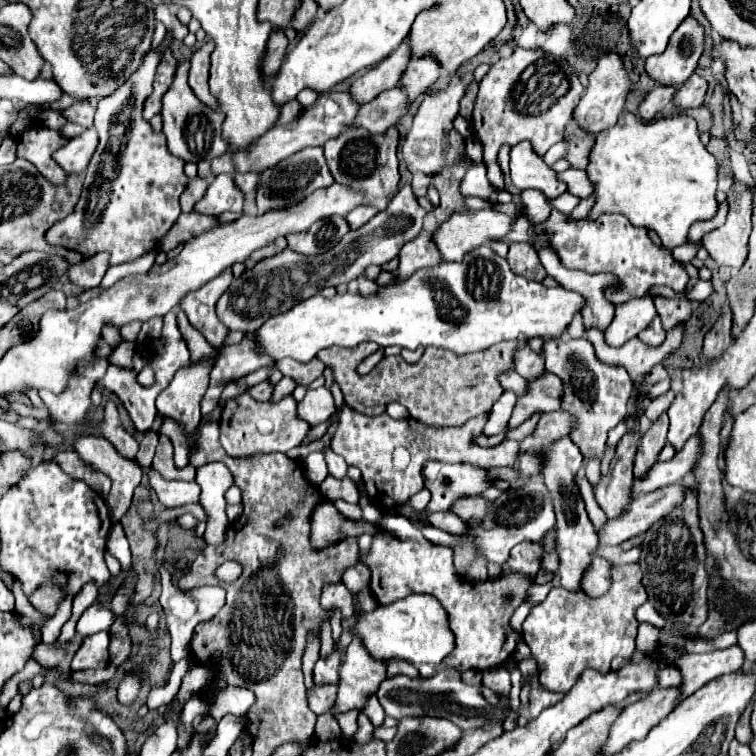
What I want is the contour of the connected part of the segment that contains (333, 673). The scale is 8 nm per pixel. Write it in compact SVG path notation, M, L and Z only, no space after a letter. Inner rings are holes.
M338 652L320 658L314 666L314 682L316 684L336 684L336 680L340 678L340 656Z

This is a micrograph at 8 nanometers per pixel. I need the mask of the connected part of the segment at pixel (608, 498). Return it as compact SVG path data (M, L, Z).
M626 432L622 440L618 442L616 460L610 470L610 480L606 484L598 484L594 488L594 496L600 504L600 508L606 512L608 518L620 516L624 508L634 500L632 496L632 460L636 456L636 450L640 446L640 432Z

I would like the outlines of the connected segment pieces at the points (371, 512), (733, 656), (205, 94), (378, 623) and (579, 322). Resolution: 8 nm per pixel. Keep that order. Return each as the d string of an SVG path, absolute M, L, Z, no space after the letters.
M366 504L362 506L362 518L361 520L367 522L374 522L383 516L383 511L378 506L374 504Z
M690 644L688 648L690 652L676 662L684 678L684 686L676 706L686 699L686 696L696 692L696 688L700 688L702 684L726 672L734 672L734 668L738 670L740 664L744 664L744 654L738 646L730 646L724 650L702 650L700 646Z
M206 42L204 46L200 46L194 56L190 58L190 78L188 84L194 90L194 94L200 98L200 102L204 102L208 108L216 110L218 104L214 100L214 96L208 90L208 68L210 68L210 54L212 54L212 42Z
M412 594L404 600L398 600L388 606L378 606L374 612L364 612L358 620L350 618L342 622L344 628L354 628L356 634L362 638L364 646L374 658L390 660L402 658L408 662L424 662L432 666L440 666L444 658L456 646L454 636L448 628L448 614L440 608L434 596Z
M576 313L572 322L567 328L567 332L572 338L582 338L585 335L585 327L581 313Z

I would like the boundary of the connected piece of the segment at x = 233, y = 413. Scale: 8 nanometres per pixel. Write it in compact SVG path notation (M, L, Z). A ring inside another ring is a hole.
M248 392L226 400L220 418L220 444L236 458L256 456L260 452L288 452L305 438L310 425L296 416L296 400L284 396L278 402L258 402Z

